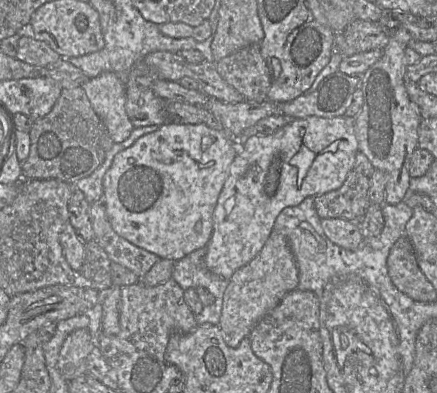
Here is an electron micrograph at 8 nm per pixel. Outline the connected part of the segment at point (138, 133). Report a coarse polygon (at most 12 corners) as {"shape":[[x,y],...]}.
{"shape":[[159,126],[134,128],[121,143],[114,143],[104,162],[88,177],[74,183],[87,202],[103,201],[103,178],[114,157]]}

